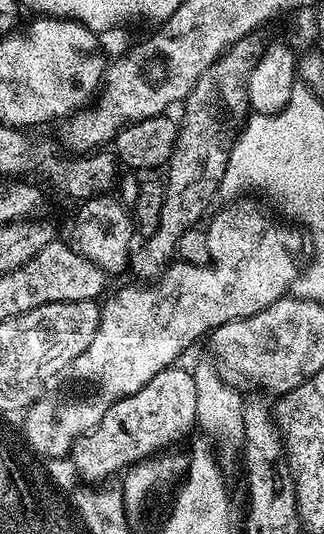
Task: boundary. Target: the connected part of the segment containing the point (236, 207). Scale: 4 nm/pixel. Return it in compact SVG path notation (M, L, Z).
M241 197L224 206L228 207L222 208L212 220L207 220L208 255L212 258L208 268L176 261L165 267L155 281L136 285L140 287L124 287L103 300L94 338L90 340L90 345L86 345L86 349L82 349L82 353L78 353L78 357L74 357L70 368L70 374L78 382L88 383L88 388L81 395L71 395L68 391L56 391L53 395L45 393L23 412L22 435L36 455L49 455L52 459L60 459L64 455L65 458L76 440L94 430L98 421L106 417L106 409L110 409L110 405L138 393L138 389L142 389L150 377L173 366L179 360L176 358L195 339L207 336L224 323L250 317L274 305L274 301L285 298L292 282L302 270L299 255L300 250L306 247L305 236L295 226L287 222L279 223L274 216L267 215L263 205L255 203L252 197Z

